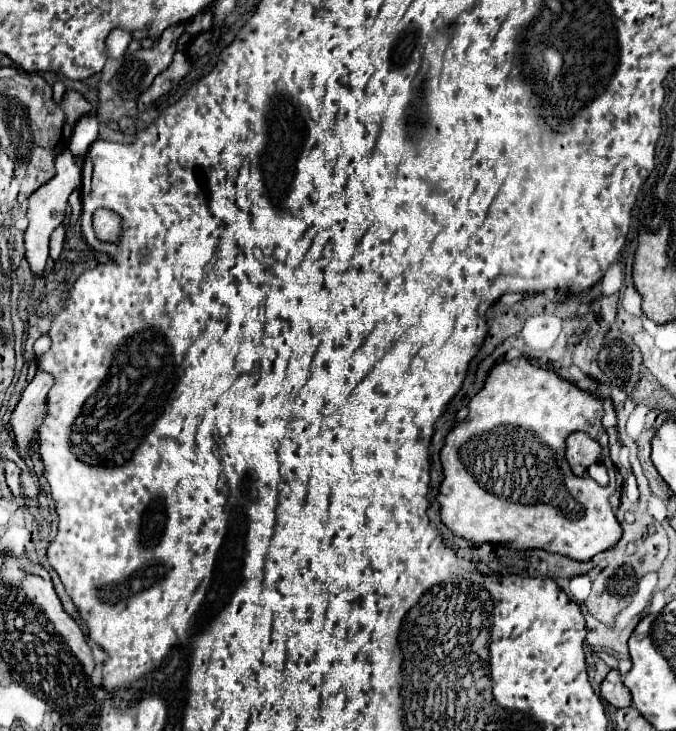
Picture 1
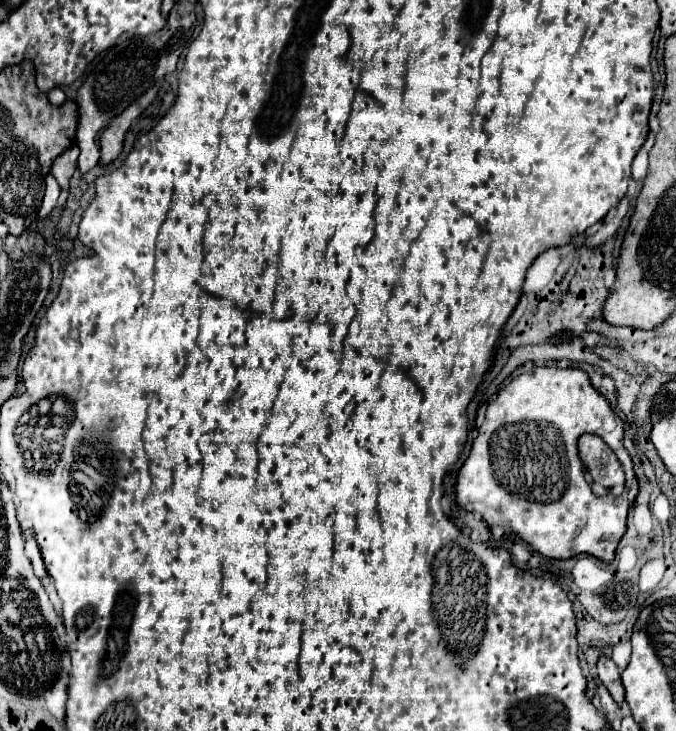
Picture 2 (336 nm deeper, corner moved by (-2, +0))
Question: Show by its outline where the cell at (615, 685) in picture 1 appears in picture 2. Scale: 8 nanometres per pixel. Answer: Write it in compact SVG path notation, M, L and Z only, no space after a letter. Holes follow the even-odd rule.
M602 655L598 659L598 677L600 681L606 685L606 689L610 691L610 695L614 697L614 701L620 705L624 701L624 685L620 681L620 671L614 665L614 661L606 655Z

